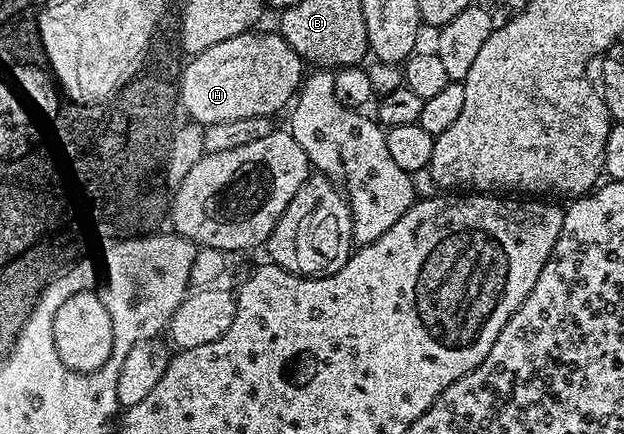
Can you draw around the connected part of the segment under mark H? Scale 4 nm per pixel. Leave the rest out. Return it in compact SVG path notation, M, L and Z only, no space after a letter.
M248 31L237 34L235 38L226 39L203 51L197 59L186 62L187 70L181 73L179 96L181 105L187 108L187 113L192 122L200 126L220 125L233 119L246 117L271 117L278 109L286 110L289 102L296 96L301 82L304 80L305 62L302 57L289 47L289 43L278 32L257 33Z

